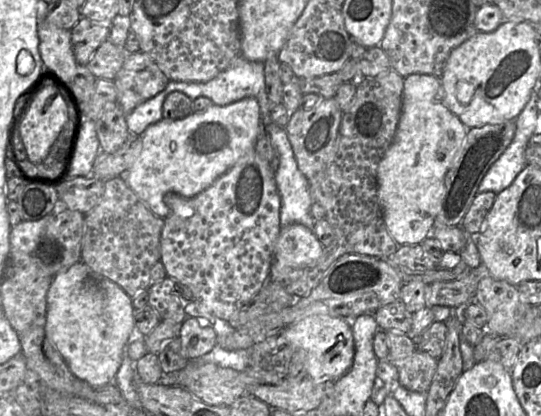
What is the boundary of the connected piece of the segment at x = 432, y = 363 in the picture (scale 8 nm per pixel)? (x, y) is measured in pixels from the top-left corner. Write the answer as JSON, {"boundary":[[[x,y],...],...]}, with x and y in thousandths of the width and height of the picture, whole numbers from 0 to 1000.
{"boundary":[[[773,839],[745,863],[717,863],[736,889],[736,923],[767,942],[789,945],[804,901],[810,863]]]}

